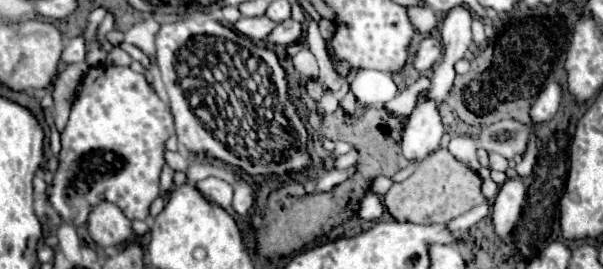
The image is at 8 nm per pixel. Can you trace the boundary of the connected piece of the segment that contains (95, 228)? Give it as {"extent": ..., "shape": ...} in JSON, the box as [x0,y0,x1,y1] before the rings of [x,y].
{"extent":[86,201,134,249],"shape":[[[102,201],[98,203],[86,221],[86,229],[94,243],[102,249],[122,247],[126,241],[134,239],[134,231],[130,227],[130,219],[122,213],[122,209],[114,203]]]}

